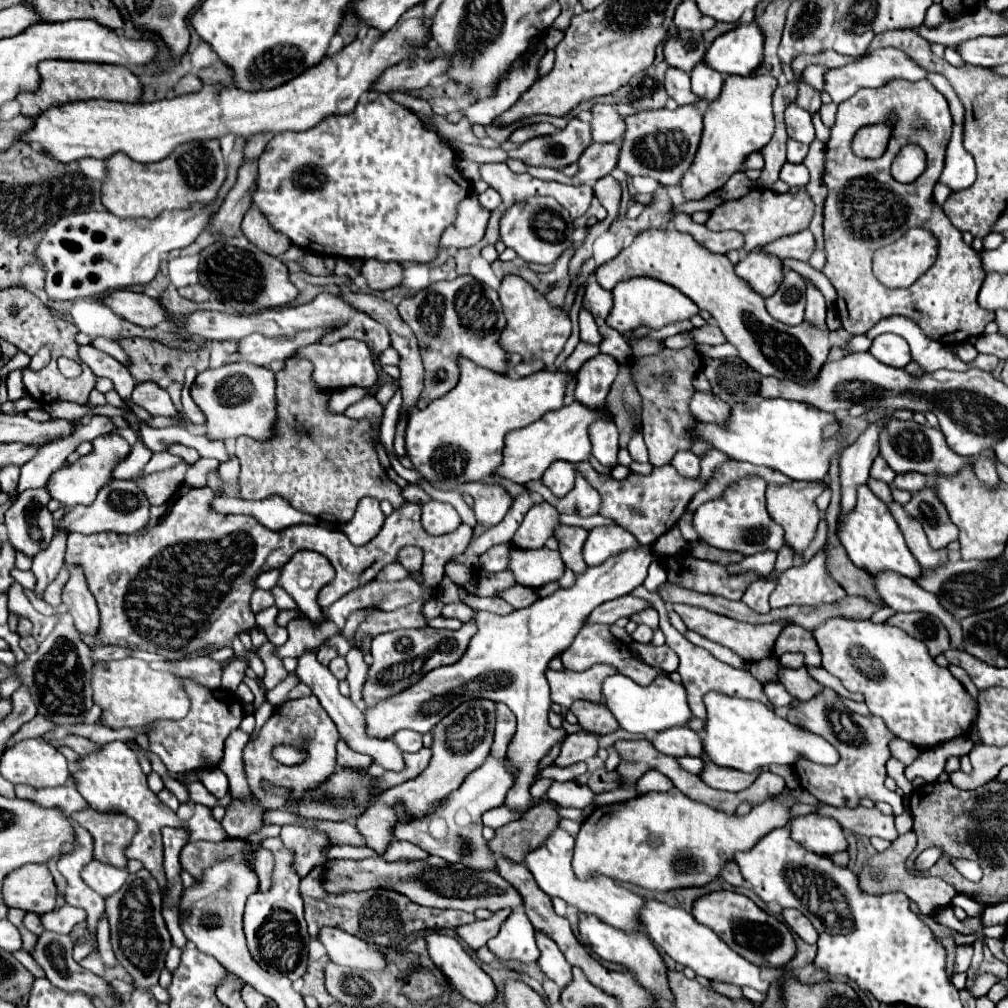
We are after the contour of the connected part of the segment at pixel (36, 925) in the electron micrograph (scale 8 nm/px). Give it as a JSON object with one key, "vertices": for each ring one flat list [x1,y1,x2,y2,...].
{"vertices":[[27,914,25,918,23,918,23,926,29,930,29,932,33,932,33,934,43,934,43,926,41,926,41,920,39,920,39,916,37,914]]}

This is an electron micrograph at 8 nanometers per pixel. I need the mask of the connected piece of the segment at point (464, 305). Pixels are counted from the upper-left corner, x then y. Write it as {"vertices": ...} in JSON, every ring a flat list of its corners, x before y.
{"vertices":[[457,276,455,280,435,282,429,288,417,292,411,298,401,300,397,306,401,318,411,326,419,340,419,350,425,366,425,388,417,402,417,408,423,410,429,402,445,396,459,380,459,368,455,356,465,356,475,364,505,372,507,354,497,346,499,332,505,326,505,316,501,310,499,296,493,288,481,284,473,276]]}

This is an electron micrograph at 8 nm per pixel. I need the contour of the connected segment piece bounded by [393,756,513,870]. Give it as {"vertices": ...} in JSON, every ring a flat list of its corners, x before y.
{"vertices":[[489,756,483,766,479,766,479,770,473,770,463,780,463,786,459,786,459,790,451,792,447,798,443,798,443,802,437,802,435,810,423,814,421,818,407,816,403,802,395,802,393,810,397,814,397,822,393,826,393,838,407,840,423,848,431,856,439,856,447,862,459,862,471,870,495,870,495,854,487,850,487,840,481,834,481,814,501,806,511,786,513,778,507,772,505,760,495,760,493,756]]}

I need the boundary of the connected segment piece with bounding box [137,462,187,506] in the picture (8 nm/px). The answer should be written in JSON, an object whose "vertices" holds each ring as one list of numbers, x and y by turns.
{"vertices":[[183,462,171,470,143,476,137,480,137,484,143,490,143,494,149,498,151,506,159,506,159,504,165,504,167,500,171,500,171,496,181,488,185,470,187,470,187,464]]}

